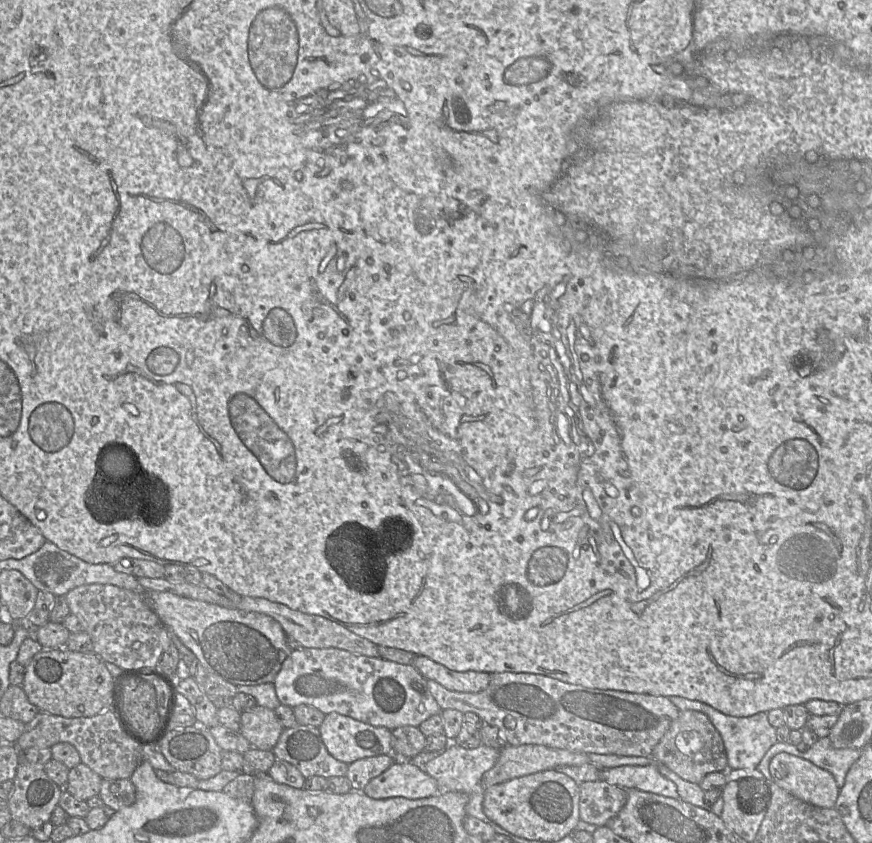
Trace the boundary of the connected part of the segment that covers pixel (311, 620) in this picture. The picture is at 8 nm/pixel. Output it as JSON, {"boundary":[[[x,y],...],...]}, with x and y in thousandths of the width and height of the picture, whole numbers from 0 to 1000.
{"boundary":[[[278,707],[269,722],[281,726],[296,726],[312,732],[322,741],[330,759],[333,759],[333,762],[341,767],[381,767],[421,779],[435,779],[433,766],[431,764],[370,731],[358,730],[336,724],[326,716],[312,714],[305,709],[286,707]]]}

